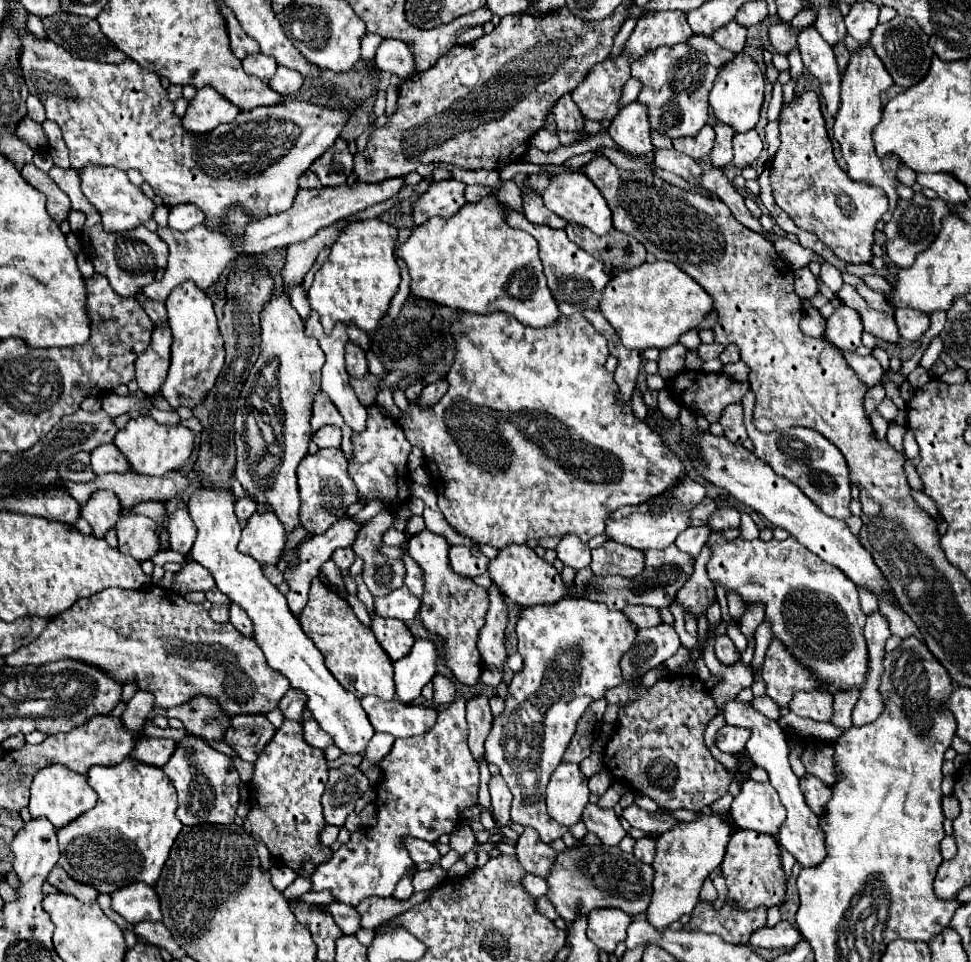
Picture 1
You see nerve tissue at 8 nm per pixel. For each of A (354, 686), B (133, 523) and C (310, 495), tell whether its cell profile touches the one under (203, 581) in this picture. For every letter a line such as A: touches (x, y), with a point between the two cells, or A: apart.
A: apart
B: apart
C: apart

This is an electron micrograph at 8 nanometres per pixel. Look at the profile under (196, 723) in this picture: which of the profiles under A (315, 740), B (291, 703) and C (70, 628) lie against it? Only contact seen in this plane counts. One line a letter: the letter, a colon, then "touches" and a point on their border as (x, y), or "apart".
A: apart
B: apart
C: touches (206, 694)

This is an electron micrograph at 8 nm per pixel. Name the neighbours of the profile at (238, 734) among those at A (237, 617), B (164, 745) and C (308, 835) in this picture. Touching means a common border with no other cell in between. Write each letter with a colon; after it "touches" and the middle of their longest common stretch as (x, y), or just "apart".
A: apart
B: apart
C: touches (265, 745)

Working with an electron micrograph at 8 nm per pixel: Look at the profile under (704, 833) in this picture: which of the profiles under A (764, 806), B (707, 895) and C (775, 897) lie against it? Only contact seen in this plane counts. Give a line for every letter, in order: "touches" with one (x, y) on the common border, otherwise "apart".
A: touches (731, 821)
B: touches (700, 889)
C: touches (726, 846)

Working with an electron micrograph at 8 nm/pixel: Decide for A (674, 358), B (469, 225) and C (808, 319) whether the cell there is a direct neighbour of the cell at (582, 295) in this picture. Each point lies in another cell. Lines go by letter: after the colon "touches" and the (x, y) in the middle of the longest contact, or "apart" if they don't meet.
A: apart
B: touches (540, 256)
C: apart

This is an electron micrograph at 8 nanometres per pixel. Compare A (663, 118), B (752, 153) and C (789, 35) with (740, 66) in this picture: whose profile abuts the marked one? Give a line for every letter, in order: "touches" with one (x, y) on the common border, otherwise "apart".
A: touches (711, 88)
B: touches (745, 130)
C: apart

